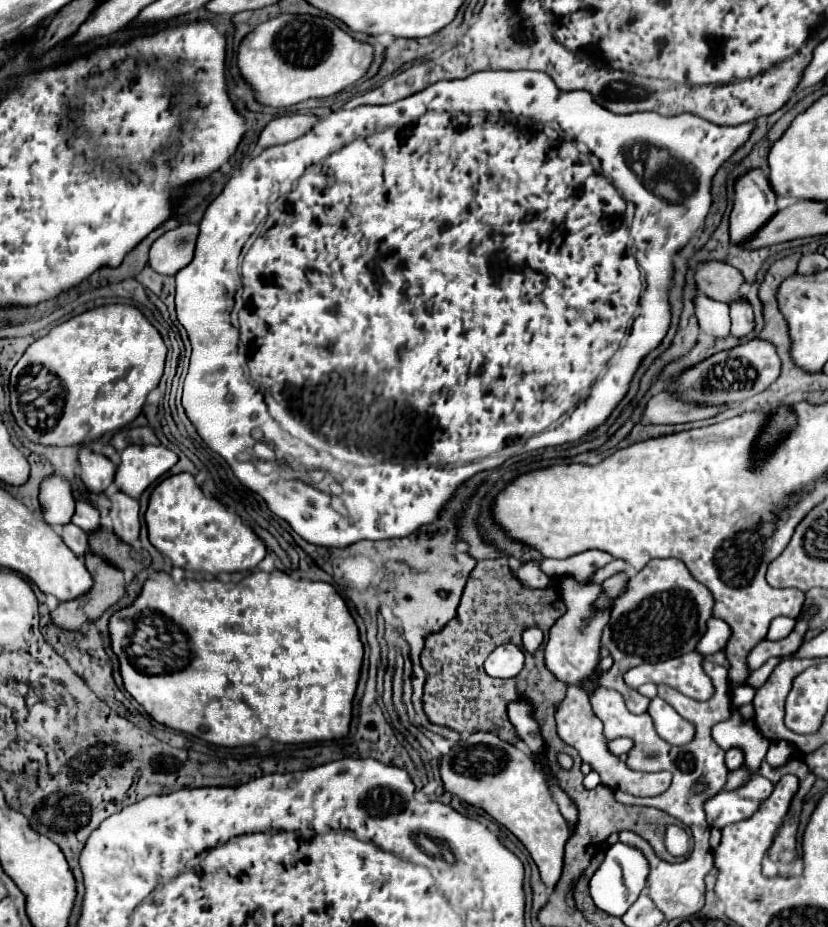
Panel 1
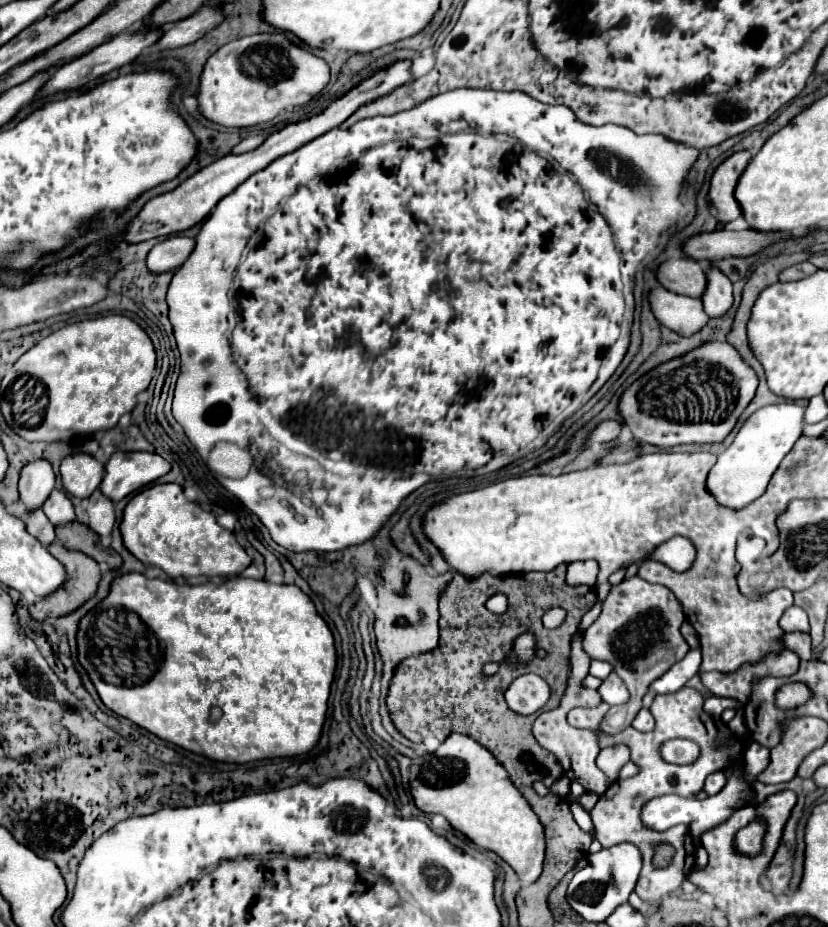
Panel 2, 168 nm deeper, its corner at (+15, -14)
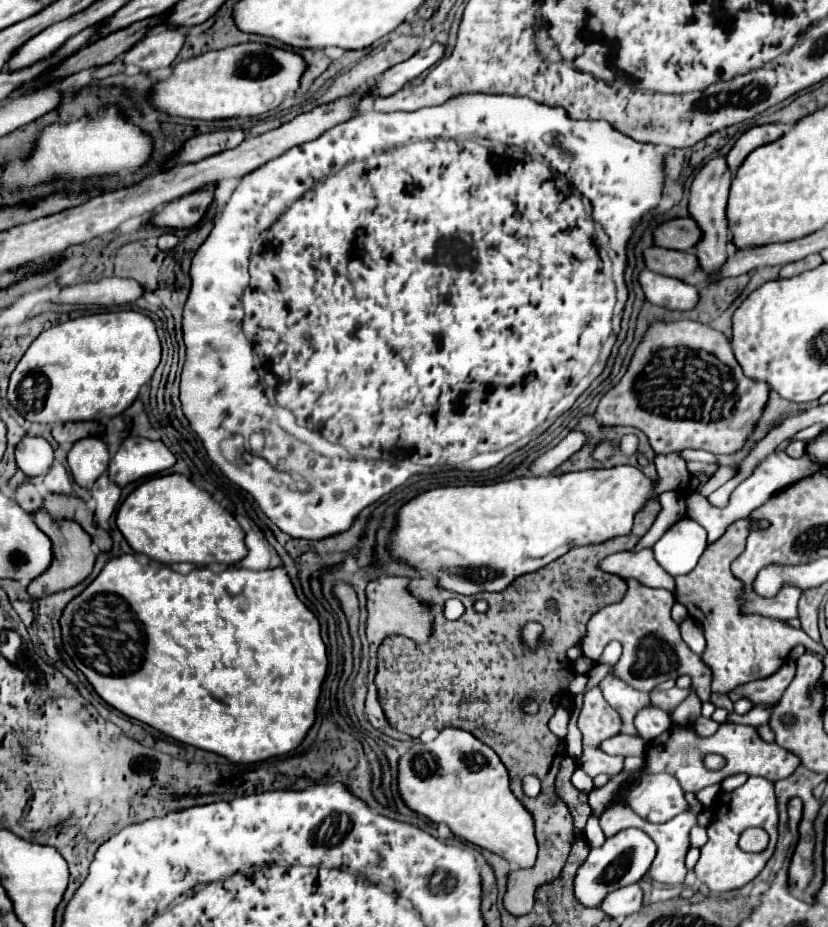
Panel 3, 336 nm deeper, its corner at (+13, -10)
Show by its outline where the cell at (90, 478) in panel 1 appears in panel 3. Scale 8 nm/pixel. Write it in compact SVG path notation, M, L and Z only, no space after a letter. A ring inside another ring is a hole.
M98 437L80 439L68 453L68 467L80 487L90 489L94 481L108 469L108 447Z

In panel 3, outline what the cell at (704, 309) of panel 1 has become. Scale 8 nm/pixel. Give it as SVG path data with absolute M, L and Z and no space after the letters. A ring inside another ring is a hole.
M644 269L640 273L640 285L650 303L666 307L670 311L690 311L698 305L698 287L680 279L670 279Z

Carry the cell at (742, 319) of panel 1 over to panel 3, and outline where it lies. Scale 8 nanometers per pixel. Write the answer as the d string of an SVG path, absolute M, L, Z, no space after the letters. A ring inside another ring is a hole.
M716 157L712 161L708 161L702 171L696 175L692 189L690 189L690 203L688 203L688 211L690 217L702 227L702 239L696 247L696 255L700 261L702 271L706 271L706 275L718 275L718 271L722 269L722 263L726 263L728 259L728 219L726 219L726 205L728 205L728 191L730 191L730 181L732 181L732 173L726 167L726 159L724 157Z

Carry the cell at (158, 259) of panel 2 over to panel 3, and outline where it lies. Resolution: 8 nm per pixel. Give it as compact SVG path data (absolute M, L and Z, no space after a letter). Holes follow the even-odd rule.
M164 233L164 235L158 239L158 249L160 249L160 251L172 251L178 243L180 243L180 239L178 239L174 233Z

